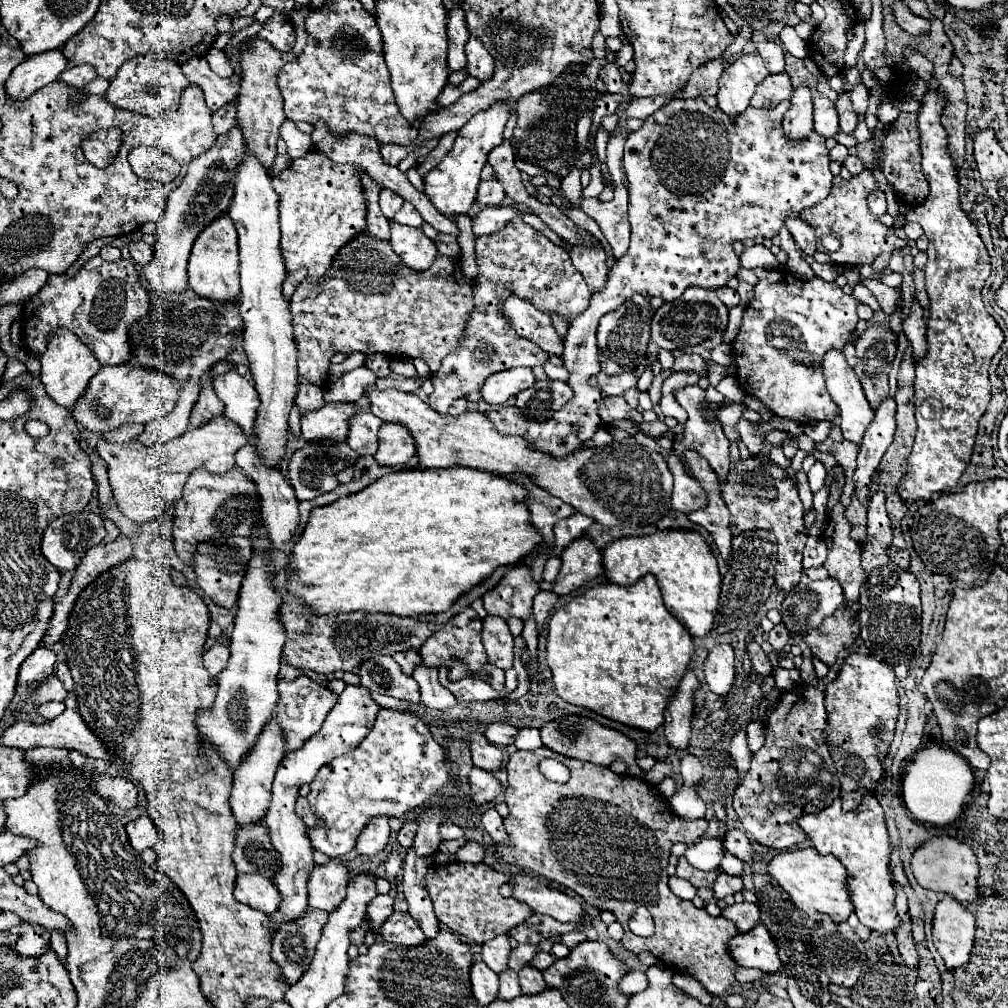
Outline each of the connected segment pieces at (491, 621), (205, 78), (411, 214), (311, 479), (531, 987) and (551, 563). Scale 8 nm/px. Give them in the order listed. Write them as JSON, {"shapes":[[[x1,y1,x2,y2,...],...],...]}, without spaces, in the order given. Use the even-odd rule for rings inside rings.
{"shapes":[[[486,616,482,628,482,644,488,652,490,664,510,670,514,664,514,638,508,624,496,616]],[[200,56,190,58,188,62,180,64,184,76,190,80,190,84,196,84,206,98,206,104,210,110,222,108,226,102,236,100,238,96,238,86,240,86,241,77,234,74,232,78,222,78,214,74,208,66,208,62]],[[404,202,404,206,400,208,400,212,396,212,396,216,392,218,394,222,398,224,404,224,404,226,412,226,412,228,420,228,424,224,422,216,416,212,416,208,408,202]],[[306,442,306,446,296,450,288,460,288,480,298,500,312,500,338,486,324,444,326,442]],[[524,966,520,972,518,972,518,978,520,978,520,986,522,986,522,994,540,994,546,990,546,984,544,984,544,978,542,978,542,972,532,968,532,966]],[[550,558,544,566,544,574,542,574,542,580,544,582,552,582,556,576,558,576,558,570,560,570,560,558]]]}

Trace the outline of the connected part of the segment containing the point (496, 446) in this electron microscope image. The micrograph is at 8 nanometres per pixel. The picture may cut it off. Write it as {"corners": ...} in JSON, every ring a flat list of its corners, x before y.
{"corners":[[376,384,368,386,364,396,370,402,370,412,382,422,398,422,410,430,416,440,420,468,468,466,494,474,526,474,540,488,604,526,648,526,672,510,672,472,664,456,646,446,612,442,556,458,540,452,524,438,500,434,482,412,464,412,456,418,440,416,418,394,404,394,394,388,380,390]]}

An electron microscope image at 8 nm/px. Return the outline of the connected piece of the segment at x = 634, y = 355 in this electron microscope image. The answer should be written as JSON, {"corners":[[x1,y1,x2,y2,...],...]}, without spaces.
{"corners":[[636,294,618,310,608,312,608,316,602,316,600,326,598,326,598,360,600,360,602,372,606,374,634,372,636,366,644,362,646,348,650,342,652,314,654,310,650,308,650,298]]}

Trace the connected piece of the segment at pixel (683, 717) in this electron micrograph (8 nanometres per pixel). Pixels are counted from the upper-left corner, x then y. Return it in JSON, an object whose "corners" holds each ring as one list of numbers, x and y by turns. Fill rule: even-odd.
{"corners":[[692,668,684,674,676,696,672,698,670,706,666,708,666,722,664,722,664,736,668,744,676,750,686,750,690,746,690,722,692,722,692,704,694,692,700,686]]}

